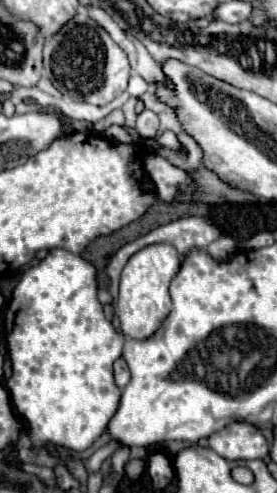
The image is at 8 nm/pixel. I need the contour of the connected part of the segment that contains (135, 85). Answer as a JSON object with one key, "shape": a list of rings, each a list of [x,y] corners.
{"shape":[[[132,77],[128,84],[129,94],[133,97],[140,97],[147,89],[147,83],[141,77]]]}

